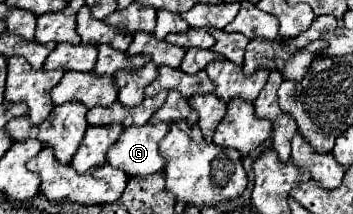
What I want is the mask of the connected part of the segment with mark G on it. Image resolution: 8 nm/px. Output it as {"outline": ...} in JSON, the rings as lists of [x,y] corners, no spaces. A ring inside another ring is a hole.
{"outline":[[[145,124],[141,128],[123,128],[121,136],[109,148],[109,164],[125,170],[129,176],[149,176],[163,170],[159,142],[169,132],[167,124]]]}

